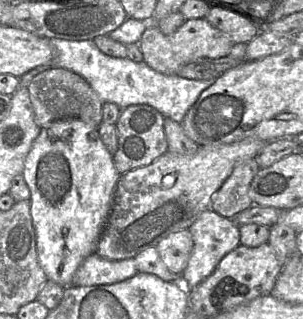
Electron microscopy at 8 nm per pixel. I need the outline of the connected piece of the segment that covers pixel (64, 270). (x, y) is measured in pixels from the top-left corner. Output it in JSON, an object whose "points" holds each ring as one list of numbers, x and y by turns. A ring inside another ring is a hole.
{"points":[[76,118,59,119,41,128,26,156,23,176,30,190,30,212,36,233,38,261,48,280,63,287,70,286,81,263,95,253,120,175,113,156,100,139,98,128]]}

